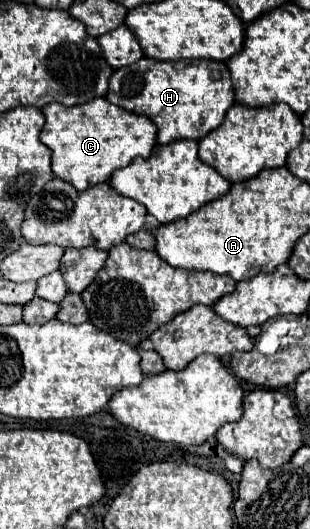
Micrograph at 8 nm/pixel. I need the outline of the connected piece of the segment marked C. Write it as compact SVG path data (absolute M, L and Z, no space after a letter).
M92 99L78 107L50 103L44 107L46 125L40 141L52 151L52 171L78 191L112 177L112 171L130 165L134 157L148 157L156 145L156 125L144 115L112 105L108 99Z

